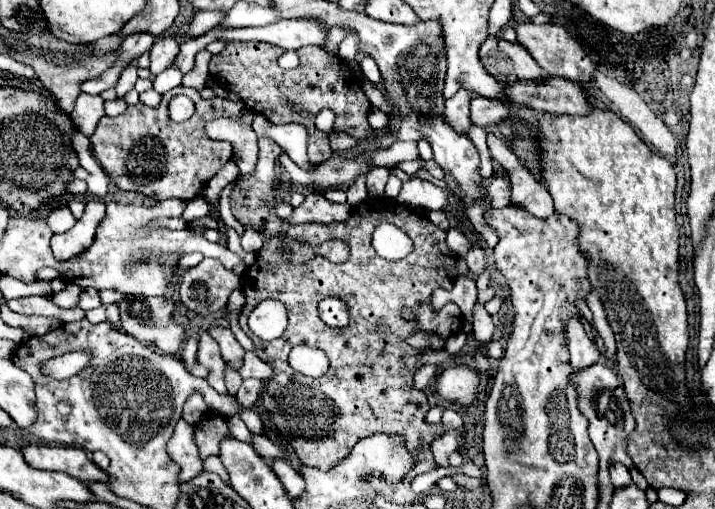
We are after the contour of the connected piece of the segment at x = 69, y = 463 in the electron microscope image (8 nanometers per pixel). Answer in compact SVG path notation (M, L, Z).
M27 444L23 446L23 454L26 462L35 469L67 472L73 478L83 478L83 482L89 484L109 484L109 474L103 472L81 448Z

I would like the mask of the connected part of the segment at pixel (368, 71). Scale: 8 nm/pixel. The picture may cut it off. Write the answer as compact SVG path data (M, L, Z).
M365 56L359 66L361 66L361 72L365 74L365 78L367 78L369 82L373 82L373 84L379 84L379 82L381 82L379 66L377 66L377 62L375 62L371 56Z

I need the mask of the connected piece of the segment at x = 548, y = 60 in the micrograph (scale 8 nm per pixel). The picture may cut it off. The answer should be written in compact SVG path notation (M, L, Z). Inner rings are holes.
M519 24L515 28L517 32L517 44L525 46L529 50L529 54L533 54L535 62L543 68L545 74L549 76L561 76L573 82L587 82L593 78L593 70L595 64L591 62L591 58L583 52L581 44L563 28L557 24Z

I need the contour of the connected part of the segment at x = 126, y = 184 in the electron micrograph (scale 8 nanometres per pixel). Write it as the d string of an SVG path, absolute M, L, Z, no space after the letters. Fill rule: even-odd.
M177 86L163 94L159 108L149 108L139 102L135 106L129 106L123 116L103 116L97 124L95 134L91 136L93 156L121 190L141 192L157 200L179 198L189 202L203 194L205 184L233 156L233 146L229 142L215 142L205 136L205 122L237 114L241 114L241 106L233 100L217 96L203 100L197 90ZM177 94L185 94L195 102L195 114L187 122L171 122L169 118L167 106L169 100Z

